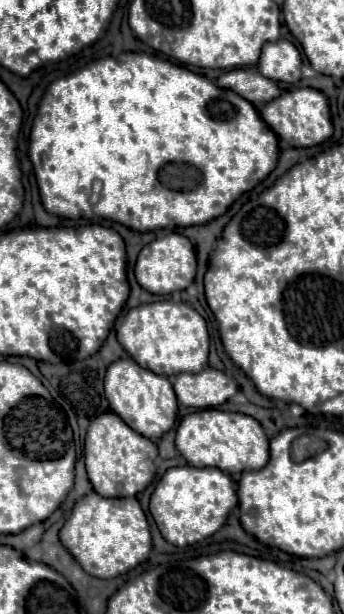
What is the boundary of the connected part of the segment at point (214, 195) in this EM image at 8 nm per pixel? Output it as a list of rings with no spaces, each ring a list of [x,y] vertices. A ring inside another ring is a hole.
[[[122,52],[118,58],[98,60],[66,78],[52,82],[38,106],[32,132],[30,132],[30,160],[34,164],[34,174],[40,190],[42,204],[46,212],[60,218],[104,218],[120,222],[138,232],[150,232],[158,228],[184,228],[206,224],[218,216],[222,216],[244,192],[252,190],[258,182],[262,182],[276,166],[278,160],[278,136],[268,128],[268,124],[260,118],[256,108],[230,90],[222,90],[200,74],[190,72],[184,66],[172,64],[170,60],[160,60],[150,54],[138,52]],[[100,182],[100,190],[94,190],[94,184]]]

